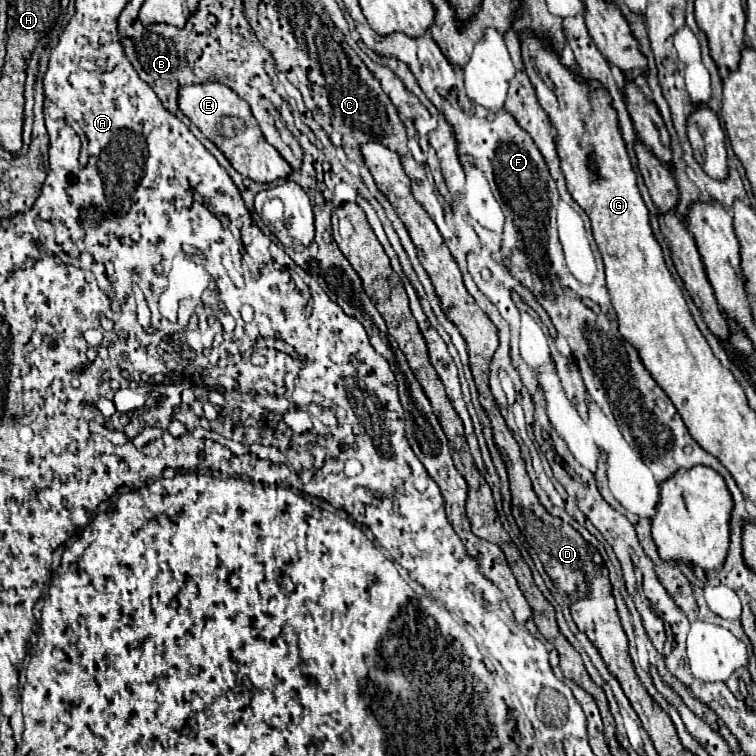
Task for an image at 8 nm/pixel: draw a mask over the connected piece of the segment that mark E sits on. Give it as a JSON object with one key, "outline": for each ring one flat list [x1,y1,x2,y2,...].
{"outline":[[202,83,180,89,180,111,226,155,232,167,252,181,272,183,286,179,292,173,292,167,286,159,264,139,258,121,254,119,250,105,238,97,230,87,222,83]]}

